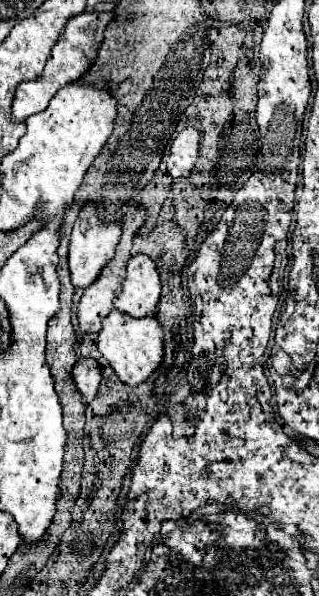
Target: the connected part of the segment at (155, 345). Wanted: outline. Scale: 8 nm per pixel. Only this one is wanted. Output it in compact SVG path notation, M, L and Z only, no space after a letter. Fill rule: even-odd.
M112 309L102 321L102 331L98 335L98 351L110 361L118 379L130 387L144 383L164 361L164 333L156 317L132 319L126 313Z

